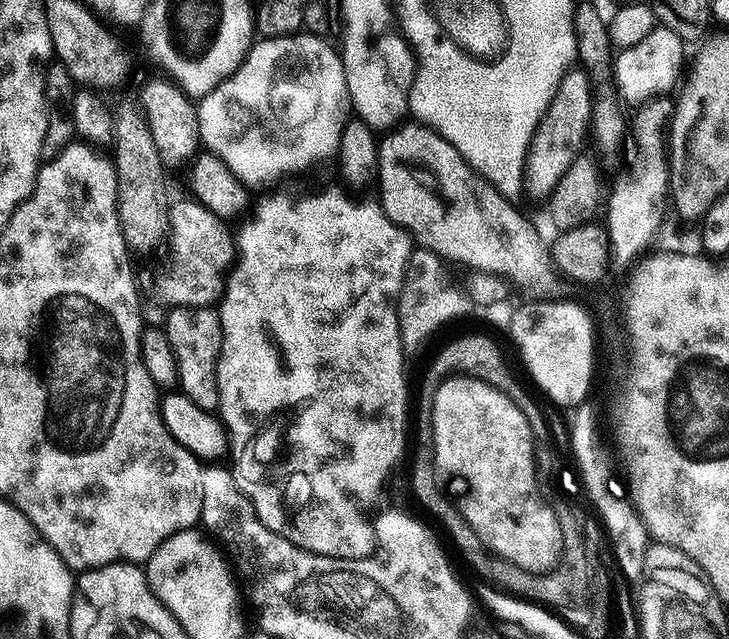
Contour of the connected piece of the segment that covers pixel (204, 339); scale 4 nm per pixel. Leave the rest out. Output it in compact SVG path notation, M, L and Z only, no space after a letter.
M215 307L206 308L172 308L169 311L166 331L170 346L178 362L180 382L179 391L190 398L202 410L215 413L220 407L218 398L218 378L216 367L222 350L222 326L220 313Z

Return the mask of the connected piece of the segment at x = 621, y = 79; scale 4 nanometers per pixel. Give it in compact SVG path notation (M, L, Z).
M657 26L654 30L650 30L650 34L646 34L646 38L642 38L642 42L619 49L614 56L614 87L619 99L625 105L641 106L668 94L666 92L672 87L675 89L686 68L684 48L686 48L685 40L674 34L674 30Z

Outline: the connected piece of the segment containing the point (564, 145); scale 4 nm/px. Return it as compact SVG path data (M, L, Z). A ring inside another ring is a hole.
M569 70L560 80L560 89L554 94L546 114L538 122L534 130L534 138L528 147L528 157L524 163L525 197L532 200L547 201L548 195L558 186L562 174L570 170L570 162L578 158L584 151L584 139L590 136L592 122L592 102L594 85L583 70Z

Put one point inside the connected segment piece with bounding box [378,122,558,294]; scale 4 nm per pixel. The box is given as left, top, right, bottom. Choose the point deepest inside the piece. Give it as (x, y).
(426, 188)

